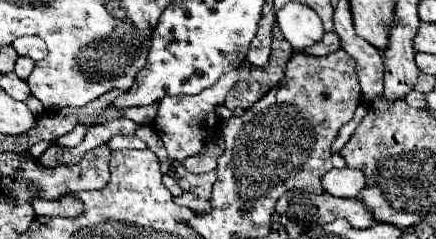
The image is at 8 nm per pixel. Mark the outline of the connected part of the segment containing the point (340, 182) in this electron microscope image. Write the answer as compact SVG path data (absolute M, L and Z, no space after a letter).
M331 169L323 177L323 187L329 195L335 197L359 197L361 191L367 187L367 179L357 169Z

